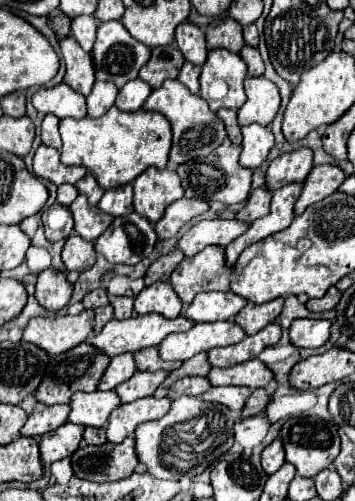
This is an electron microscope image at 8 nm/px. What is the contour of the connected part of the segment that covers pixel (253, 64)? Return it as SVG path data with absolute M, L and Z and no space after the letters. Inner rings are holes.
M244 44L242 50L240 50L240 56L244 58L244 62L248 64L248 76L262 76L264 72L264 62L262 62L262 56L256 48Z

